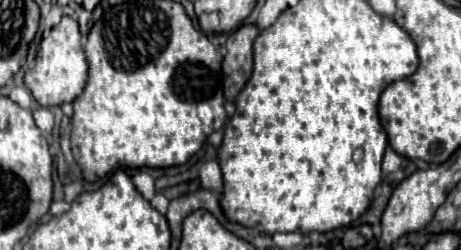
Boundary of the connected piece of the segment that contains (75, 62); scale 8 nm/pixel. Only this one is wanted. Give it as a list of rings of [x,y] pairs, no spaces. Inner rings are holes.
[[[62,16],[60,24],[54,26],[48,34],[44,34],[36,56],[36,66],[26,72],[24,84],[40,106],[60,106],[64,102],[72,102],[84,90],[86,78],[88,64],[78,32],[78,22],[70,16]]]

